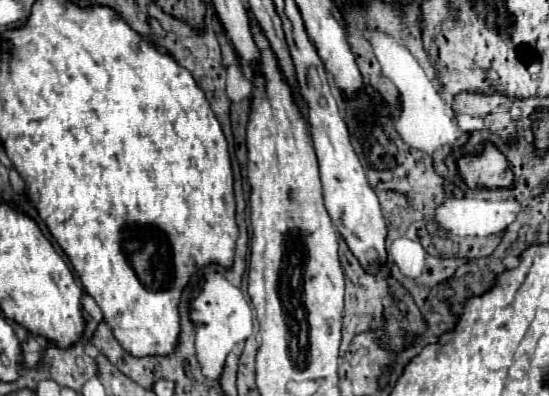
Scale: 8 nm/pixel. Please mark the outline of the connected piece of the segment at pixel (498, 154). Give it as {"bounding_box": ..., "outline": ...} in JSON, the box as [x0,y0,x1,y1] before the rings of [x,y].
{"bounding_box":[456,141,514,189],"outline":[[[490,141],[484,143],[480,155],[464,155],[456,159],[458,173],[470,189],[512,189],[514,173],[504,153]]]}

